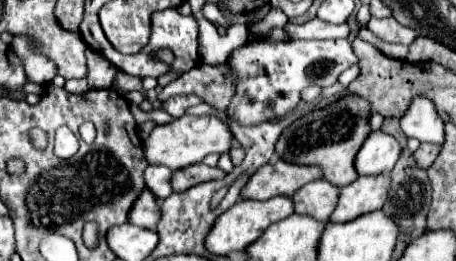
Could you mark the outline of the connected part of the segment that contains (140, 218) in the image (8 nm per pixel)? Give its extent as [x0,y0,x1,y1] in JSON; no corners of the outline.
[128,190,160,228]

